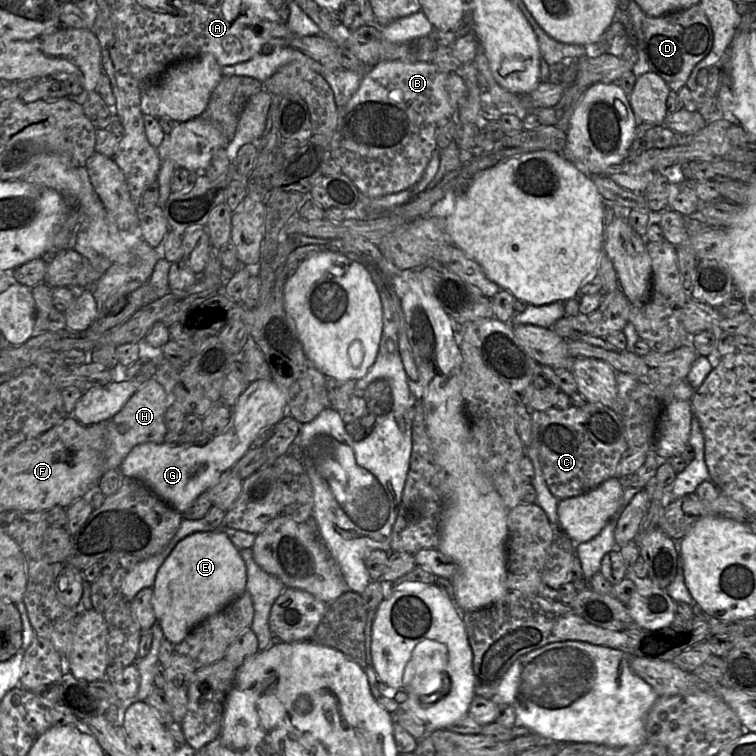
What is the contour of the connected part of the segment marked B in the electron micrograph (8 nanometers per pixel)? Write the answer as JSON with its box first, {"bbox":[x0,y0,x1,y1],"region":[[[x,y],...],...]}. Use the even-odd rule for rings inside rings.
{"bbox":[330,60,454,198],"region":[[[399,60],[380,61],[371,66],[363,75],[357,92],[352,96],[349,102],[342,108],[339,108],[337,112],[337,120],[332,134],[330,150],[330,157],[339,164],[342,173],[351,179],[361,195],[366,198],[379,198],[409,189],[421,179],[434,150],[437,149],[436,132],[438,128],[445,125],[454,117],[454,107],[451,104],[451,99],[448,92],[449,76],[449,73],[442,71],[432,62],[404,62]]]}

